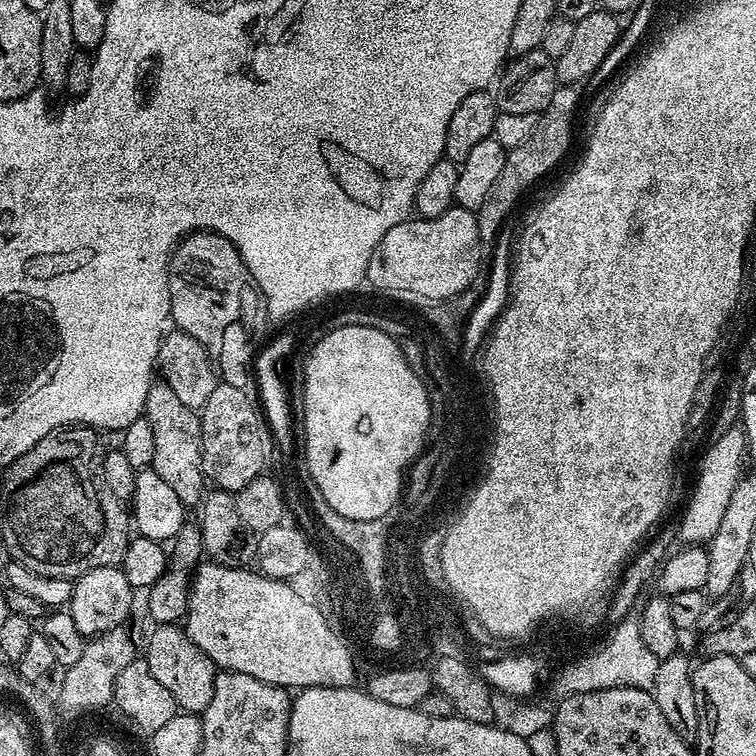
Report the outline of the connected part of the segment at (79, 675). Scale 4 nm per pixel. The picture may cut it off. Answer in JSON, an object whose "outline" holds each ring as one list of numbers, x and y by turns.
{"outline":[[121,626,104,632,101,636,91,637,82,650,82,658,78,658,74,666,63,669,61,688,64,709,85,714,112,704,114,682,118,682,118,674,122,674,122,670,126,670,126,666,130,666,130,662,138,656,138,648,132,645,126,629,127,627]]}

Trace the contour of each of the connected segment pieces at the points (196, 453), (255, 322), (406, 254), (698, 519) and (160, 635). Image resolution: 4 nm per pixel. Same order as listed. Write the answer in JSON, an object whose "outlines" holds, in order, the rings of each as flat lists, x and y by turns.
{"outlines":[[[160,380,153,383,147,392,144,402,144,418,150,422,154,433,154,458,150,465,151,469,173,487,175,494,184,505,197,505,204,492,202,482,204,483,205,479,201,458,199,413,183,405,174,390]],[[201,230,185,236,172,253,172,261,168,263,168,289,172,303,171,323,179,331,193,336,204,347,206,354,212,359,217,377,223,383,245,387,249,383,247,380,250,380,254,357,265,339,264,327,270,324,270,308,261,285,250,274,246,262,242,262,236,247,225,236,219,236,216,232]],[[453,206,433,220,409,218,394,226,376,244,366,280,386,294,392,294,397,288,412,288,412,292,421,292,423,296,448,296,456,288,473,287,472,279,480,268,480,248,482,241,475,211]],[[743,427,728,428,708,449,700,460,700,473,696,476,696,485,692,488,692,497,688,500,688,509,678,525,678,536,685,545,700,546,712,539,714,530,722,522,722,514,730,503,730,494,740,480,742,469,740,463,746,460,746,441]],[[156,624,148,636,148,645,142,648,142,659,150,666,150,674,174,697,177,709,184,714,199,714,210,706,214,694,217,666,188,637,187,631,176,624]]]}

